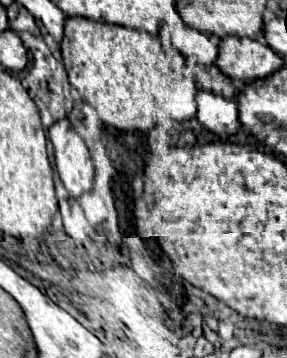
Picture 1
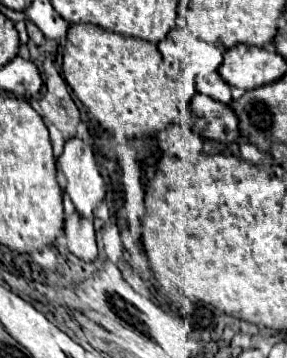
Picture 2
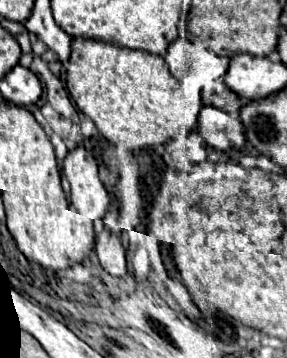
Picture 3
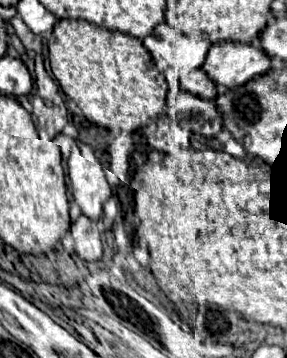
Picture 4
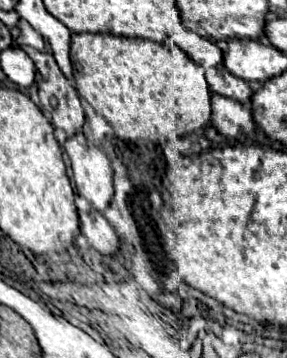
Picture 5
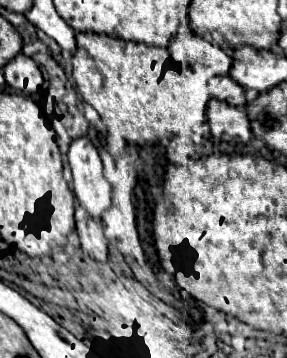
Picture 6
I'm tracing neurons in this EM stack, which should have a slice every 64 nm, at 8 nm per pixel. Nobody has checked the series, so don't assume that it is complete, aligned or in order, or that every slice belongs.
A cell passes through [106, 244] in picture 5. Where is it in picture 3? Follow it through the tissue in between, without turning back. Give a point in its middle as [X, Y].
[112, 256]

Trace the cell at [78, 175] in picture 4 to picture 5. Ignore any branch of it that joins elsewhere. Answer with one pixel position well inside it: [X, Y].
[93, 175]

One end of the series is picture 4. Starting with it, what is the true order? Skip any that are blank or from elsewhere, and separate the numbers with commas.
4, 2, 3, 6, 1, 5

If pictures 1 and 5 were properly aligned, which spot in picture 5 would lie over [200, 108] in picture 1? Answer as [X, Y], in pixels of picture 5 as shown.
[209, 111]

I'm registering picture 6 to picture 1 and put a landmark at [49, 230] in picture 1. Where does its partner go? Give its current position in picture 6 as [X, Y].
[74, 250]

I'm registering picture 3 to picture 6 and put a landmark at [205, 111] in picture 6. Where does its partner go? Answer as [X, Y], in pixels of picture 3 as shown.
[205, 120]

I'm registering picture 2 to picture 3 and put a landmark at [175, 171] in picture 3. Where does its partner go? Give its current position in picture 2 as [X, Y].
[175, 162]

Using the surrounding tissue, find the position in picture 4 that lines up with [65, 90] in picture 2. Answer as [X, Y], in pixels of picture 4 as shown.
[55, 87]

